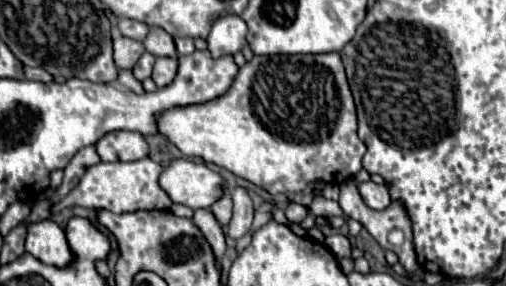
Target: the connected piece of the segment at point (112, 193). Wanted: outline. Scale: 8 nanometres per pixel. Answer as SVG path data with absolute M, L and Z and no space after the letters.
M140 158L132 162L98 162L96 166L90 166L76 186L64 200L60 200L52 212L60 212L66 206L82 206L82 208L94 208L94 210L108 210L114 214L126 214L136 210L168 210L172 206L166 192L158 186L158 176L162 172L162 166L154 160Z

